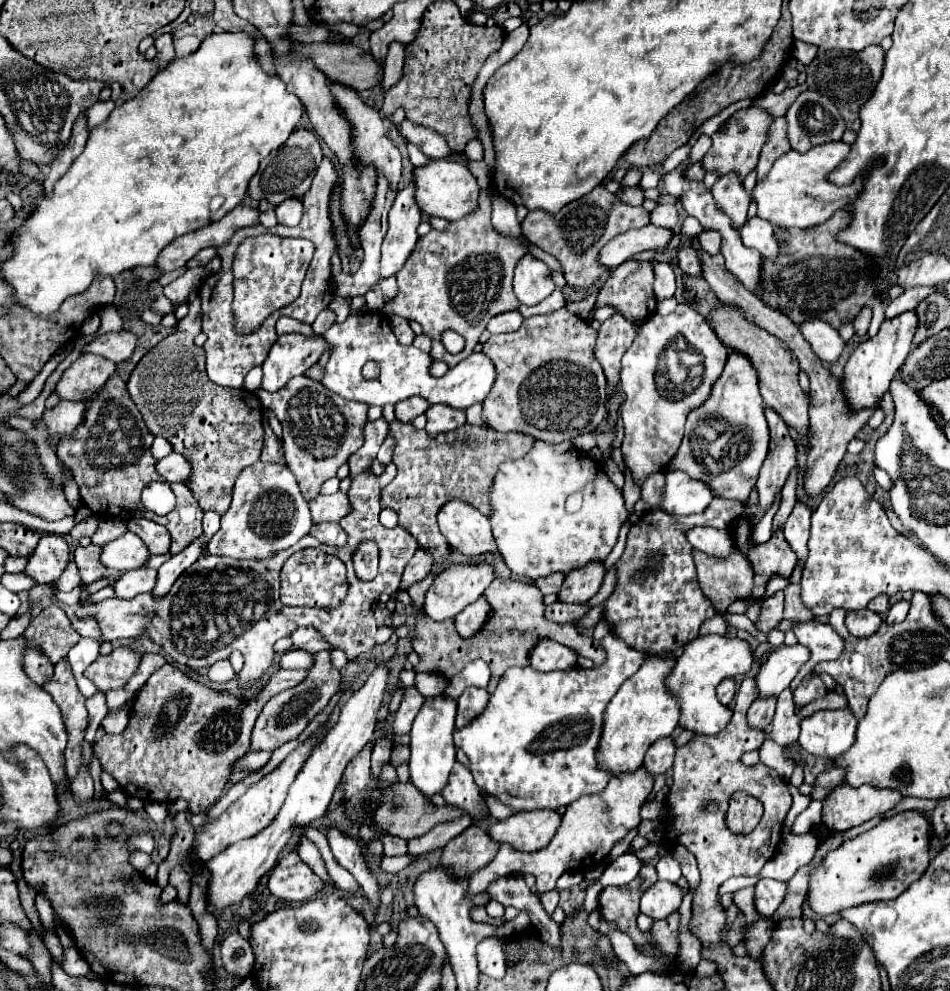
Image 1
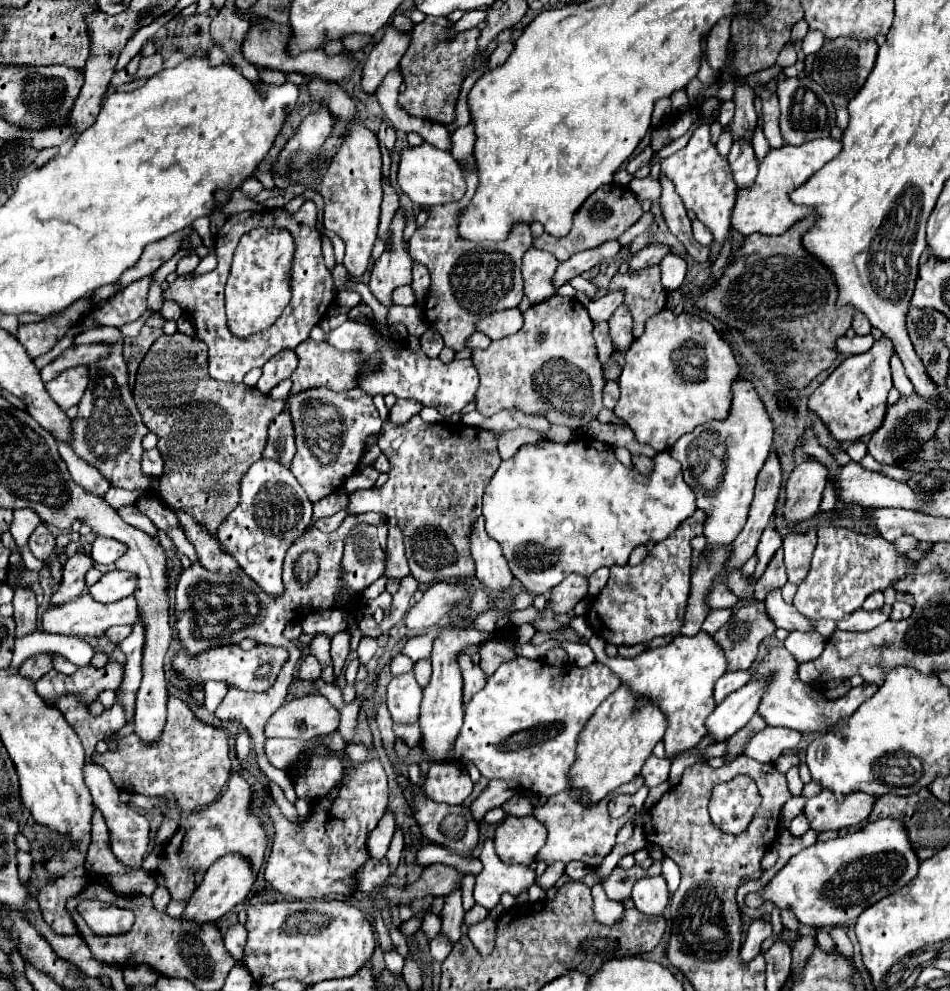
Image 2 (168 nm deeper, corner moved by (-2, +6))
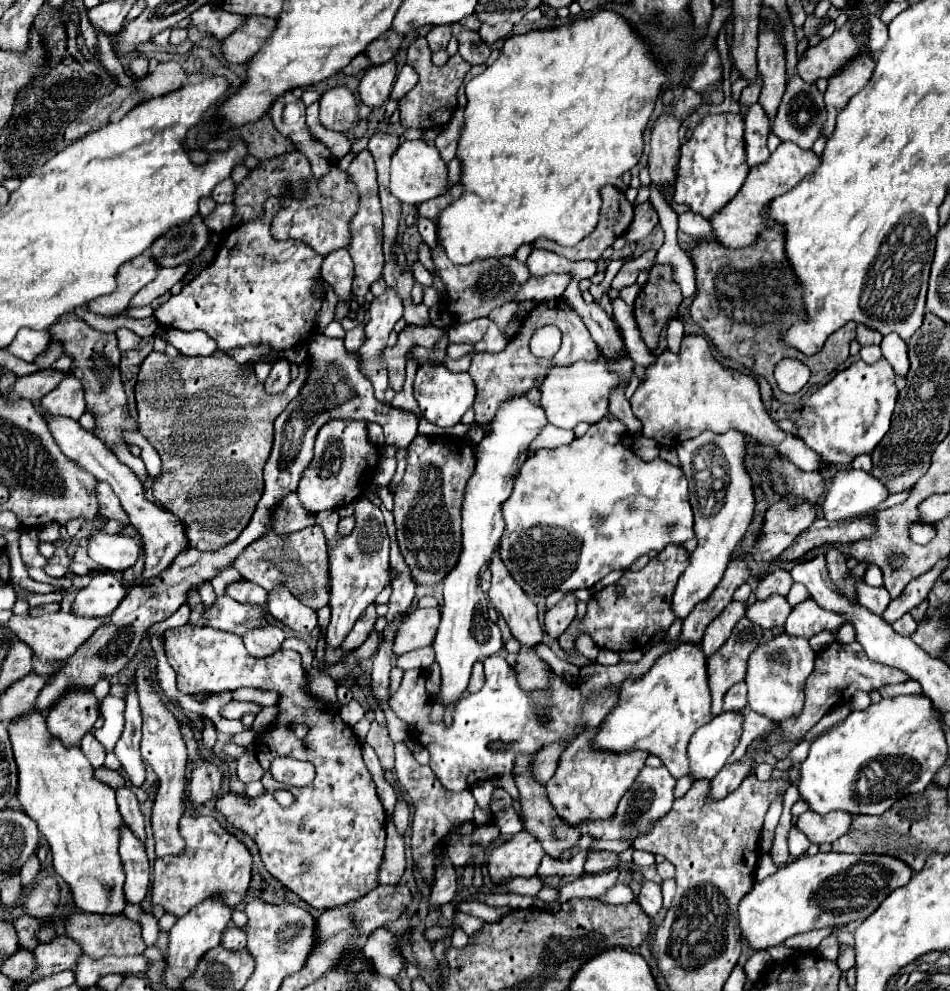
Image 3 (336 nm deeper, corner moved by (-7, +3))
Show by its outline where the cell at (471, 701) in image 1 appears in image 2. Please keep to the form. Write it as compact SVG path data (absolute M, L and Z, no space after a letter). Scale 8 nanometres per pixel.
M460 655L460 669L464 673L464 703L468 703L468 699L486 685L486 675L480 665L472 663L470 655Z

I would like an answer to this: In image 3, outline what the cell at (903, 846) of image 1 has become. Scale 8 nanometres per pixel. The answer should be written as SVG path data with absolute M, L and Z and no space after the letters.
M843 852L801 856L773 876L755 882L753 890L739 904L739 926L749 946L765 950L813 928L863 922L893 890L909 884L911 876L913 870L903 860L895 860L895 856Z

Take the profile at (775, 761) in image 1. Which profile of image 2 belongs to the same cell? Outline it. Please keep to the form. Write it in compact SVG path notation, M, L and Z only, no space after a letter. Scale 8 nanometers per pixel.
M792 767L792 769L786 773L786 777L788 777L788 789L790 789L790 795L792 795L792 797L800 795L804 783L802 783L800 777L798 777L798 767Z

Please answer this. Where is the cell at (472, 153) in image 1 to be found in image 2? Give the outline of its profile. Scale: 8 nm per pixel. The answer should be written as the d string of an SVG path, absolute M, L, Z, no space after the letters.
M472 123L466 127L460 127L454 135L452 135L452 149L450 155L454 157L454 161L462 163L472 151L474 151L474 127Z

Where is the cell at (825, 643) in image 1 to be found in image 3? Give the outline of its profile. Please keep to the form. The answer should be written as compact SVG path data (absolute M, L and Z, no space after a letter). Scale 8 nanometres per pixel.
M769 596L769 600L755 602L747 606L747 618L761 624L765 630L781 630L785 626L787 616L791 614L791 606L783 596Z

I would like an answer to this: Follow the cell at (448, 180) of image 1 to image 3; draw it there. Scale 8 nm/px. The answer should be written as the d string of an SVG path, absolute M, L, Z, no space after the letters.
M407 140L399 146L391 160L391 192L405 204L417 206L425 200L441 196L447 190L447 182L447 164L435 144L425 144L423 140Z

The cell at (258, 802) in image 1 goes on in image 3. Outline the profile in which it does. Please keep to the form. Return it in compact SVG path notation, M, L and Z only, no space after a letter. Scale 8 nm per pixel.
M185 814L179 822L179 832L185 840L181 856L163 856L153 864L153 904L161 904L167 912L183 916L203 898L219 892L229 906L237 906L247 896L251 884L253 856L249 848L229 834L213 816Z

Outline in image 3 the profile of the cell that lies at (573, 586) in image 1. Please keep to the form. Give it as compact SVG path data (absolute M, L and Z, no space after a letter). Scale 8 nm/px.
M567 592L551 610L545 614L545 630L551 638L559 638L565 628L573 622L577 608L577 598L573 592Z

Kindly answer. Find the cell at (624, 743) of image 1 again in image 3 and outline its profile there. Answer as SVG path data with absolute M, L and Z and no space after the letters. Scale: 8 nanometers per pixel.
M587 728L581 732L561 754L555 776L549 780L547 798L553 804L555 812L567 820L569 824L577 824L581 820L607 820L617 808L617 800L633 786L633 780L645 766L649 752L633 750L633 752L601 752L591 744L597 736L597 728Z

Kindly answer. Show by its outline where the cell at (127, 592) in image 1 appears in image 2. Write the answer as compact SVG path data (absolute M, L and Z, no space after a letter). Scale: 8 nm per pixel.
M114 569L104 573L100 581L88 589L88 593L98 603L112 603L132 595L134 589L136 589L136 577L132 577L132 573L120 573Z

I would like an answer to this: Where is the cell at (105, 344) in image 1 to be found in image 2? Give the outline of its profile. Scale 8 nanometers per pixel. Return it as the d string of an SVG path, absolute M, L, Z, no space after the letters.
M90 343L90 345L70 347L62 355L58 355L54 361L50 361L46 367L40 369L42 381L50 381L56 375L60 375L62 371L70 369L70 367L88 365L92 361L98 361L100 357L104 357L104 343Z

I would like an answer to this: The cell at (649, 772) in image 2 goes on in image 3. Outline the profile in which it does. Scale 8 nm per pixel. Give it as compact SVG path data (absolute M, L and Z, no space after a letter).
M645 766L635 784L625 792L625 796L621 798L613 818L609 818L607 822L603 820L587 820L583 826L583 832L593 836L593 838L605 838L605 840L617 840L617 838L629 838L635 840L641 832L647 832L651 822L663 814L667 814L671 810L673 804L673 786L675 786L675 778L669 774L669 770L665 766L661 768L651 768Z

